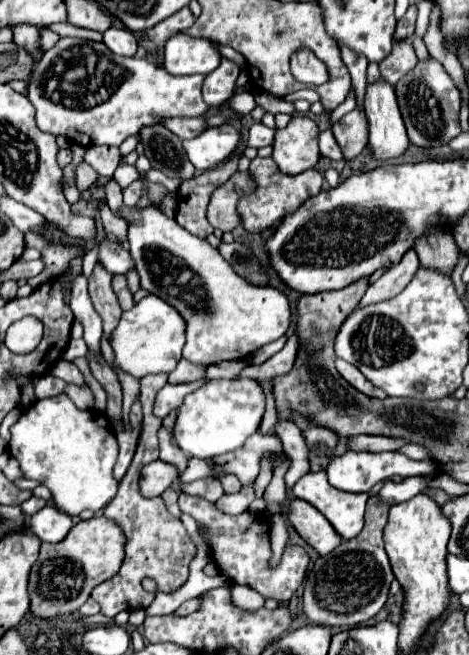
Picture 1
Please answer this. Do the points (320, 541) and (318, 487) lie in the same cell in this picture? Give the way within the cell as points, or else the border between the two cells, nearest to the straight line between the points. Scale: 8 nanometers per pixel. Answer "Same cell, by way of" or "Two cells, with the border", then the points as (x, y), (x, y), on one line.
Two cells, with the border (294, 498), (302, 499), (313, 505), (317, 511), (320, 511), (327, 518), (327, 521), (333, 525), (337, 533), (344, 540)

